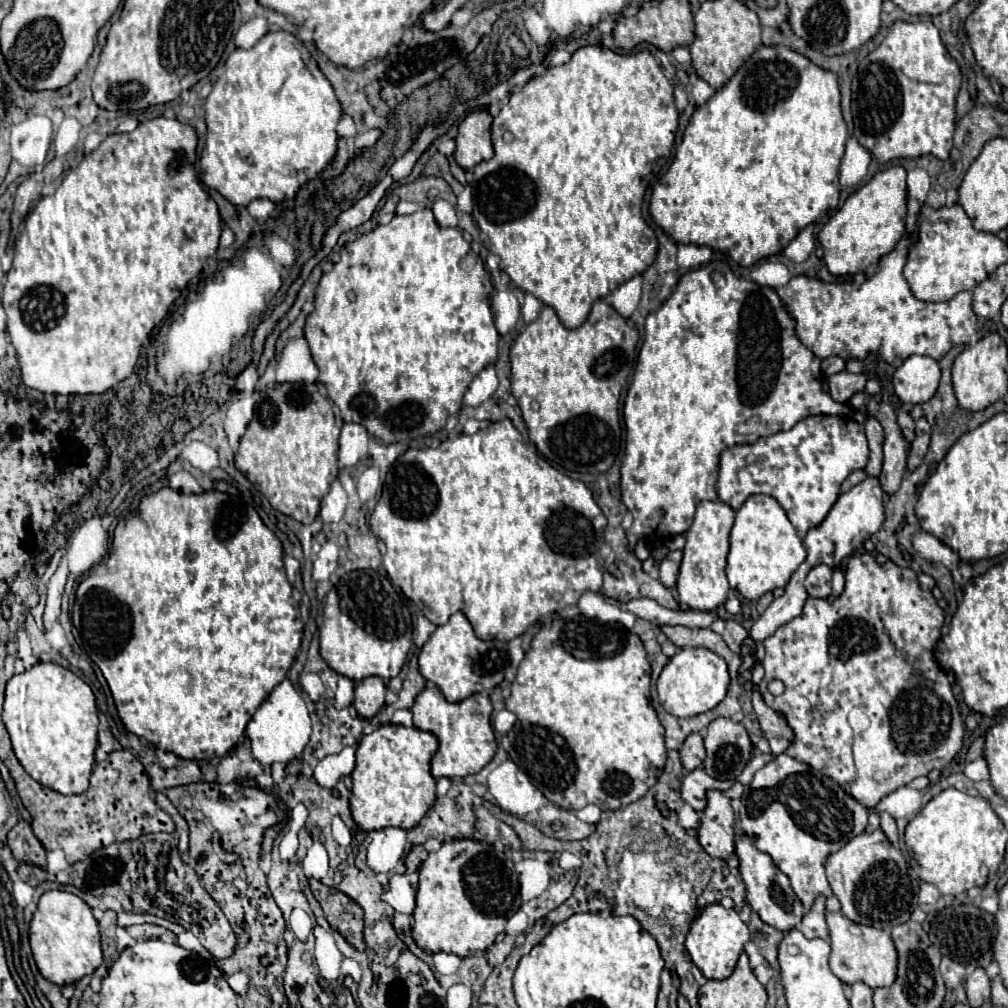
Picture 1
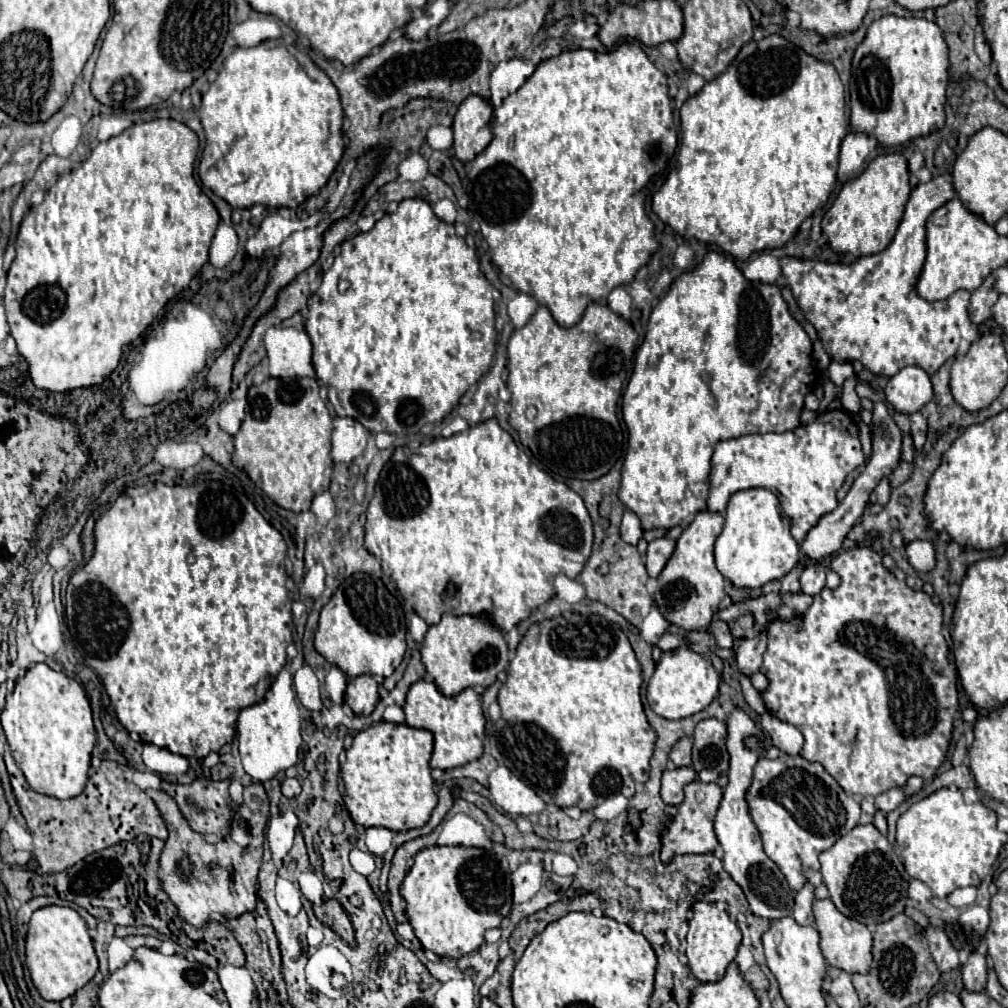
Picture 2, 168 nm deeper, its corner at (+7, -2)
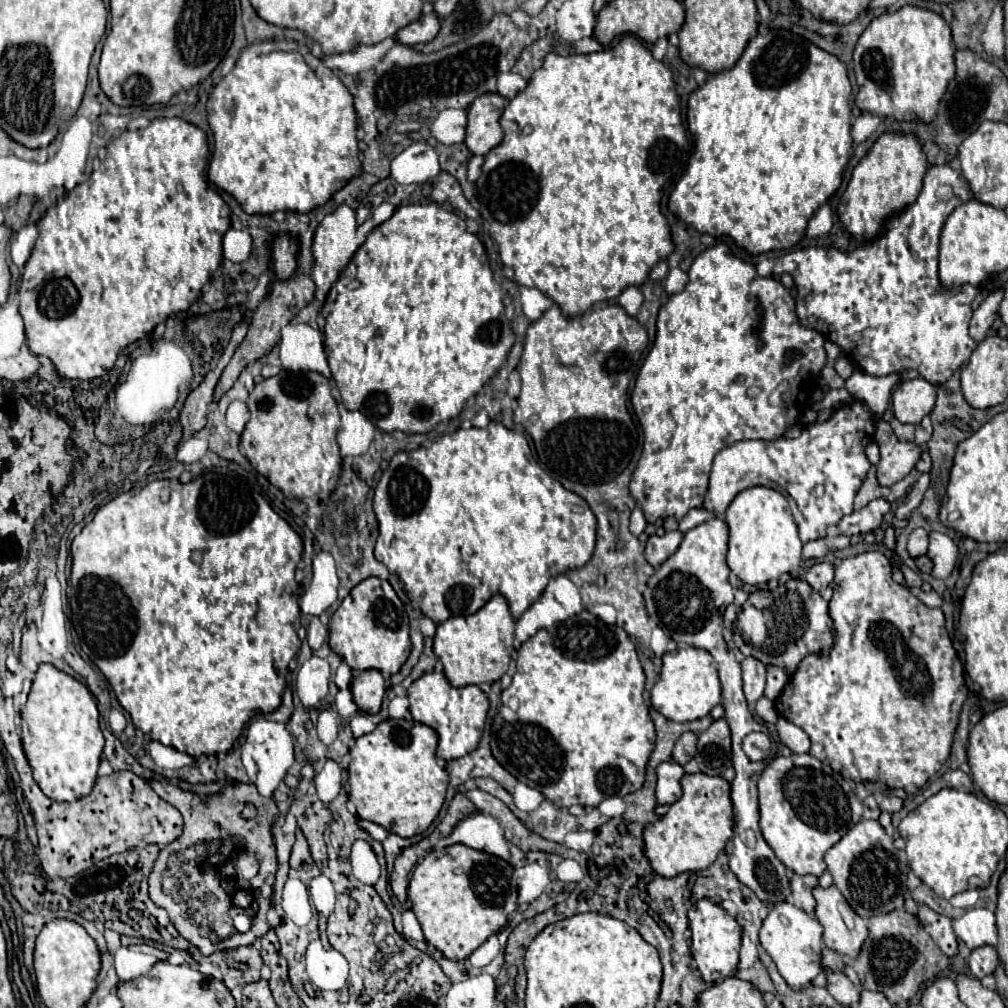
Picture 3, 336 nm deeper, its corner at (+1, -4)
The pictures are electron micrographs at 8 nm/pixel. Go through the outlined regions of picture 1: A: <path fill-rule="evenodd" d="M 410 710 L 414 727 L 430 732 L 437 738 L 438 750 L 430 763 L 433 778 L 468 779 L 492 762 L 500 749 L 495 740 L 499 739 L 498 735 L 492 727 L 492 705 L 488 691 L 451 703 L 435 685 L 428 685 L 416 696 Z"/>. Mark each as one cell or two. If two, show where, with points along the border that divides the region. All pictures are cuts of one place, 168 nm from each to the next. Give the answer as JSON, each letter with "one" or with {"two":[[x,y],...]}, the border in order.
{"A":"one"}

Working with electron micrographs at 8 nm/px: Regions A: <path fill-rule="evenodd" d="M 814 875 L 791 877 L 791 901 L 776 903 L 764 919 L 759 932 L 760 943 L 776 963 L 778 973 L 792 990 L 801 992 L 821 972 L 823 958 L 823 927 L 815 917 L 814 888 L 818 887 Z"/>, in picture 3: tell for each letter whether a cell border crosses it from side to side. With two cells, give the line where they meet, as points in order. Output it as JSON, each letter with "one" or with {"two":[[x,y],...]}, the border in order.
{"A":{"two":[[790,902],[807,913],[814,915]]}}

